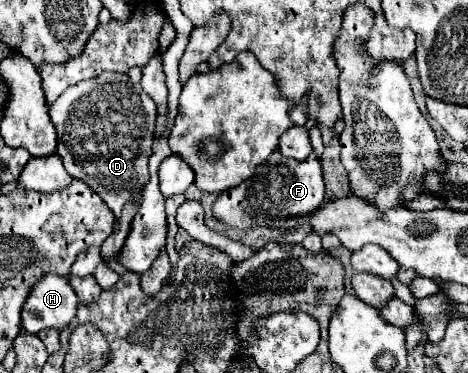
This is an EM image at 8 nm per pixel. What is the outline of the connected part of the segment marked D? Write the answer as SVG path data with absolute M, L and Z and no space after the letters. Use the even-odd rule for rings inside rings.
M103 72L99 78L79 82L49 106L49 116L57 128L57 154L73 178L83 180L97 192L115 218L135 194L141 194L149 182L147 160L151 156L153 126L157 106L143 90L129 82L127 74Z

